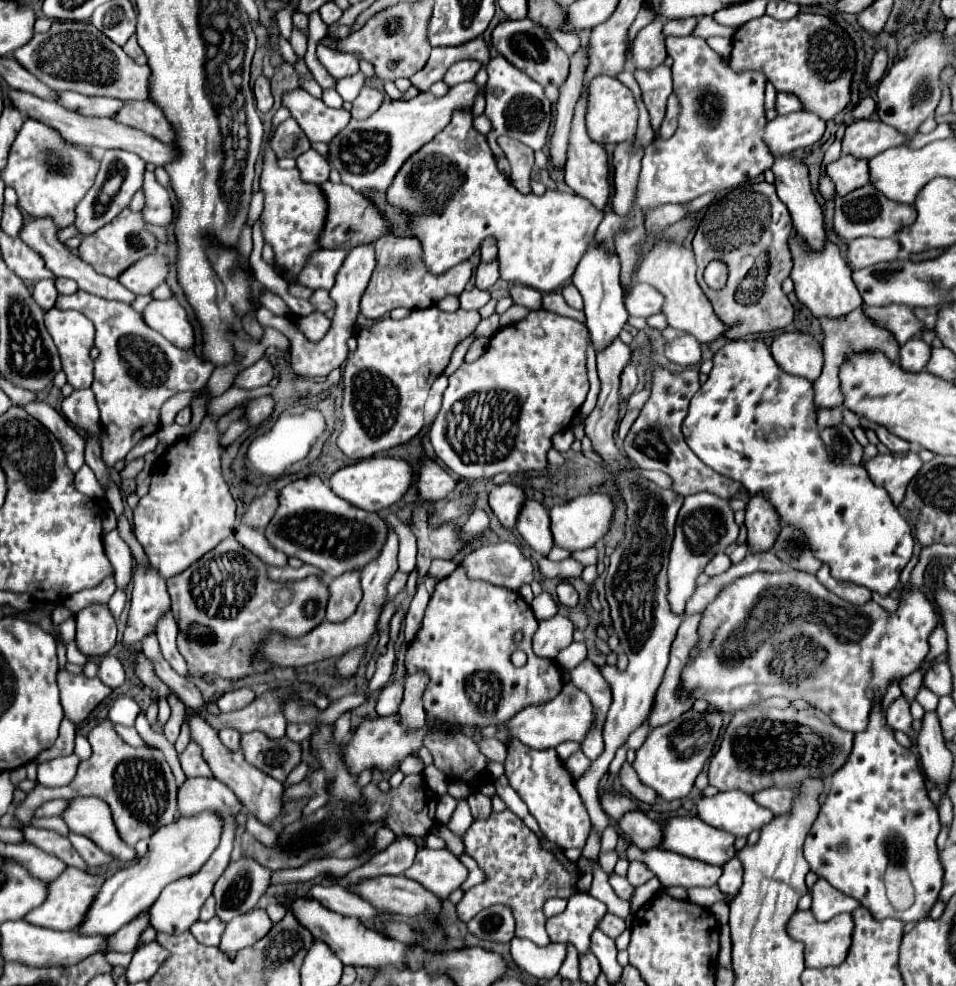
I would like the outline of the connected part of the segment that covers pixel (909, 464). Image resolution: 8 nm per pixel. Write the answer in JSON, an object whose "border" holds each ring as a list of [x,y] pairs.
{"border":[[[910,450],[908,454],[876,454],[864,464],[864,468],[874,484],[884,486],[894,506],[898,506],[904,498],[908,482],[922,468],[922,458],[916,450]]]}

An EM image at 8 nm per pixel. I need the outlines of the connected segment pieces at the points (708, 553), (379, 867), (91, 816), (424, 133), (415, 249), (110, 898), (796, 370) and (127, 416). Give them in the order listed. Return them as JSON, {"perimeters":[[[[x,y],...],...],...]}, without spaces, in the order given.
{"perimeters":[[[[698,492],[694,496],[686,496],[684,506],[678,514],[676,520],[676,536],[672,542],[672,550],[668,556],[668,604],[670,610],[678,616],[684,616],[686,612],[686,602],[692,598],[696,590],[696,580],[704,572],[706,564],[722,552],[726,546],[736,542],[738,538],[738,524],[734,520],[734,512],[730,510],[728,502],[708,494],[708,492]]],[[[396,838],[386,850],[374,854],[370,862],[364,866],[348,872],[342,880],[342,886],[352,886],[362,878],[374,878],[380,874],[390,874],[390,876],[400,876],[406,872],[416,856],[416,842],[414,838]]],[[[90,796],[68,800],[68,808],[62,812],[62,820],[70,832],[90,838],[114,858],[124,862],[132,862],[136,858],[136,850],[118,838],[110,808],[100,798]]],[[[462,82],[452,86],[442,98],[422,92],[404,102],[384,100],[372,116],[364,120],[352,118],[350,124],[334,136],[334,140],[328,144],[326,160],[334,170],[340,172],[342,182],[360,194],[366,194],[366,190],[386,190],[406,158],[430,142],[450,122],[456,108],[472,108],[478,90],[480,88],[474,82]]],[[[382,236],[376,240],[376,268],[372,280],[362,294],[360,300],[360,314],[370,320],[382,318],[386,312],[404,306],[410,310],[430,308],[438,304],[442,298],[450,294],[460,294],[464,286],[472,278],[472,264],[466,260],[440,276],[432,276],[420,260],[420,244],[414,238],[398,238],[398,236]]],[[[202,812],[192,818],[180,818],[160,830],[156,830],[148,840],[148,852],[140,856],[132,866],[118,870],[110,876],[98,890],[94,902],[90,904],[82,924],[78,924],[78,934],[116,934],[124,924],[134,920],[138,914],[148,910],[160,892],[176,878],[194,874],[216,850],[220,842],[222,822],[212,812]]],[[[784,332],[772,342],[770,350],[778,366],[782,366],[782,370],[786,370],[788,374],[802,376],[814,382],[822,372],[824,366],[822,346],[810,334]]],[[[78,290],[70,296],[58,296],[54,308],[78,310],[96,326],[94,344],[100,350],[100,356],[94,362],[92,392],[96,394],[100,408],[100,424],[104,428],[100,436],[102,460],[108,468],[120,462],[138,440],[158,430],[160,408],[172,394],[204,388],[214,370],[214,364],[198,358],[194,350],[174,348],[128,304],[104,300]]]]}

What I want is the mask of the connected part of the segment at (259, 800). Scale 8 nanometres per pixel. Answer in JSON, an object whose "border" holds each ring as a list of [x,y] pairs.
{"border":[[[186,712],[186,714],[184,714],[184,722],[186,722],[188,728],[190,728],[190,740],[200,746],[202,758],[208,762],[214,778],[218,778],[220,782],[224,782],[224,784],[242,800],[242,804],[248,808],[250,814],[254,814],[254,816],[256,816],[260,822],[264,822],[264,824],[282,814],[280,796],[282,796],[284,786],[282,786],[278,780],[270,778],[268,774],[262,774],[262,770],[258,770],[256,766],[250,766],[250,762],[246,762],[244,754],[242,754],[240,750],[236,750],[236,752],[228,750],[228,748],[220,742],[218,732],[206,722],[204,714]]]}

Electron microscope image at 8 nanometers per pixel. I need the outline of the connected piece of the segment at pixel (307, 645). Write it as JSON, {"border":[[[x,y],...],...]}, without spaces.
{"border":[[[388,526],[388,538],[386,538],[386,546],[382,546],[378,558],[374,558],[374,562],[366,564],[366,568],[362,568],[362,590],[364,590],[364,598],[358,604],[358,610],[354,612],[352,618],[348,618],[342,624],[332,624],[328,620],[324,620],[316,630],[310,630],[308,634],[296,638],[296,640],[284,640],[280,634],[274,634],[268,638],[262,656],[278,666],[306,666],[310,662],[322,660],[322,658],[334,658],[342,652],[346,652],[348,648],[354,648],[362,642],[366,642],[374,630],[376,630],[376,620],[380,616],[380,610],[384,606],[384,588],[388,578],[398,570],[398,562],[396,562],[396,554],[398,554],[398,536],[394,532],[392,526]]]}

